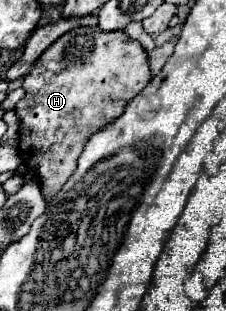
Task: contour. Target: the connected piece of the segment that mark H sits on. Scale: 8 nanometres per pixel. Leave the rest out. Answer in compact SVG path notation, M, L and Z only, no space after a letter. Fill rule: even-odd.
M79 27L59 37L31 65L23 77L25 97L17 103L19 157L39 181L45 201L51 201L73 175L77 153L93 129L113 121L123 107L151 81L147 53L123 31L101 33L97 27Z

